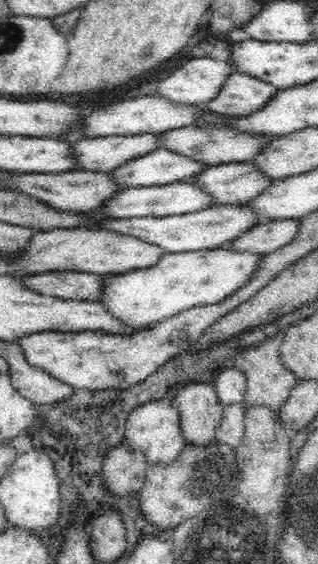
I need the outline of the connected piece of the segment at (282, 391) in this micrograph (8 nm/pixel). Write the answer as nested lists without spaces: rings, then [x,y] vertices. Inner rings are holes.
[[[275,336],[268,340],[267,344],[238,352],[234,358],[234,368],[243,371],[245,381],[247,381],[243,402],[240,403],[243,412],[246,413],[249,407],[261,405],[271,409],[273,413],[279,414],[281,406],[287,402],[291,391],[298,385],[297,377],[285,369],[283,363],[279,361],[282,338],[282,336]]]

